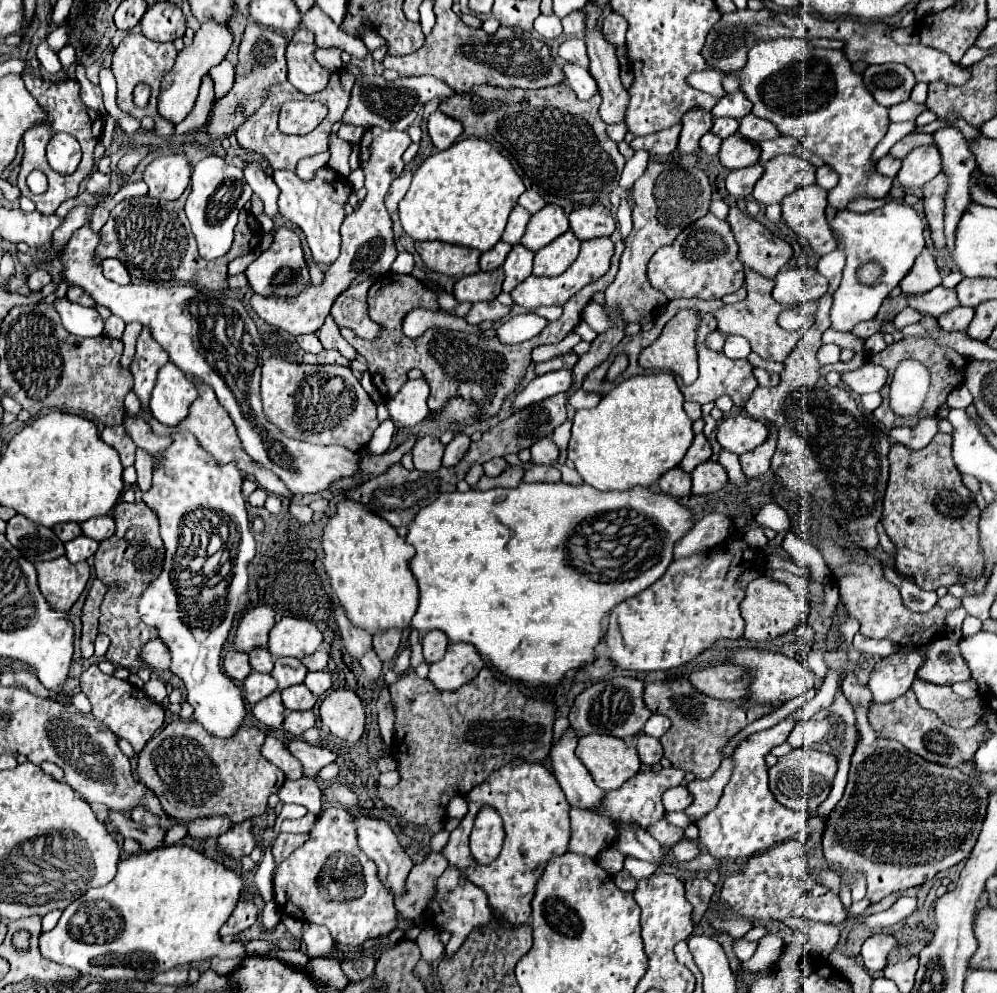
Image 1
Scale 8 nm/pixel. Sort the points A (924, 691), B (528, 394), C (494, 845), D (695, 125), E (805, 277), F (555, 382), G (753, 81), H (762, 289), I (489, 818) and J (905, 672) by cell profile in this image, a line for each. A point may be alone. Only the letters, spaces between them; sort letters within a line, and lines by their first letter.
A
B F
C I
D
E
G
H
J

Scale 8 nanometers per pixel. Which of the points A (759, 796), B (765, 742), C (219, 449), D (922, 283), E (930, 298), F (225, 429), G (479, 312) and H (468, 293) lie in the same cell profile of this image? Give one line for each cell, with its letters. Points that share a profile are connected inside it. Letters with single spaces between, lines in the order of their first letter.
A B
C F
D
E
G
H

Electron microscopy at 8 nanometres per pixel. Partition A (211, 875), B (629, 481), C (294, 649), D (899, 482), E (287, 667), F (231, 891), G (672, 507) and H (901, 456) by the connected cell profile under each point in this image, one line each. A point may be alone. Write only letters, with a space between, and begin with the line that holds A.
A F
B
C
D H
E
G

